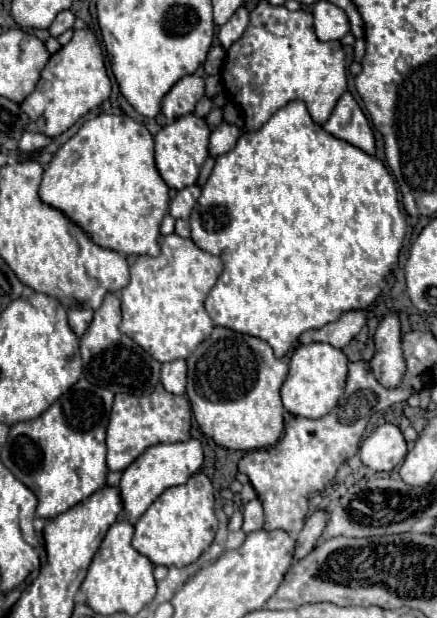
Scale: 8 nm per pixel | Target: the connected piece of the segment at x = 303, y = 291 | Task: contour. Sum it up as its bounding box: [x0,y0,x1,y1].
[189,101,407,359]

